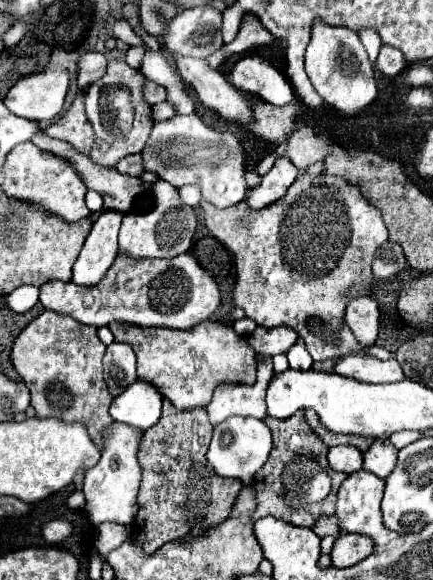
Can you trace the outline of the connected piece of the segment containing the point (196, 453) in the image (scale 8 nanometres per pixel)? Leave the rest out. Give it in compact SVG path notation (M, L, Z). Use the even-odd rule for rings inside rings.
M166 399L162 401L162 415L158 423L144 431L138 453L142 465L142 485L132 537L146 553L154 553L158 547L174 539L202 535L210 529L210 525L218 525L230 515L232 503L242 489L242 481L226 479L214 473L206 459L210 435L212 423L208 421L204 407L178 411ZM160 467L166 469L164 475L158 475Z

